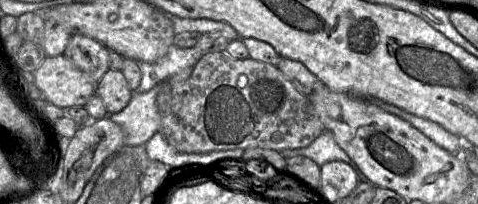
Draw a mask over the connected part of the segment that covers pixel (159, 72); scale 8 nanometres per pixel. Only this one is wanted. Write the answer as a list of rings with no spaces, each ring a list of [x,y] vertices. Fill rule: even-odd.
[[[171,45],[168,52],[156,62],[139,62],[142,80],[136,91],[147,92],[157,84],[187,68],[194,68],[202,57],[201,53],[192,48],[180,48]]]

